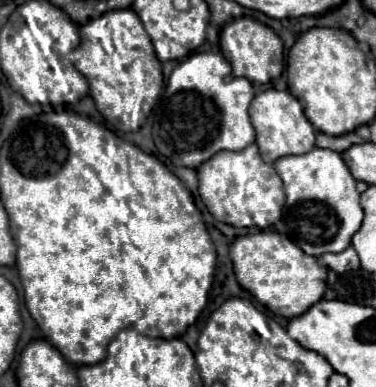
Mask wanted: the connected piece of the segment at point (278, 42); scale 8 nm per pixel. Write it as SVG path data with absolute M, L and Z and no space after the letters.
M238 17L226 23L220 35L220 51L232 65L234 75L252 83L270 83L282 75L285 64L282 39L272 28L251 17Z

